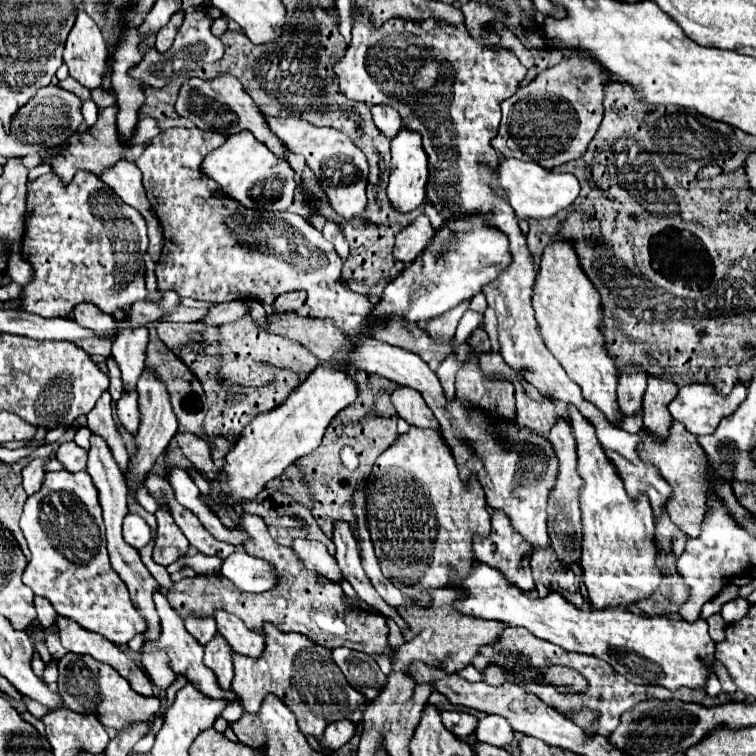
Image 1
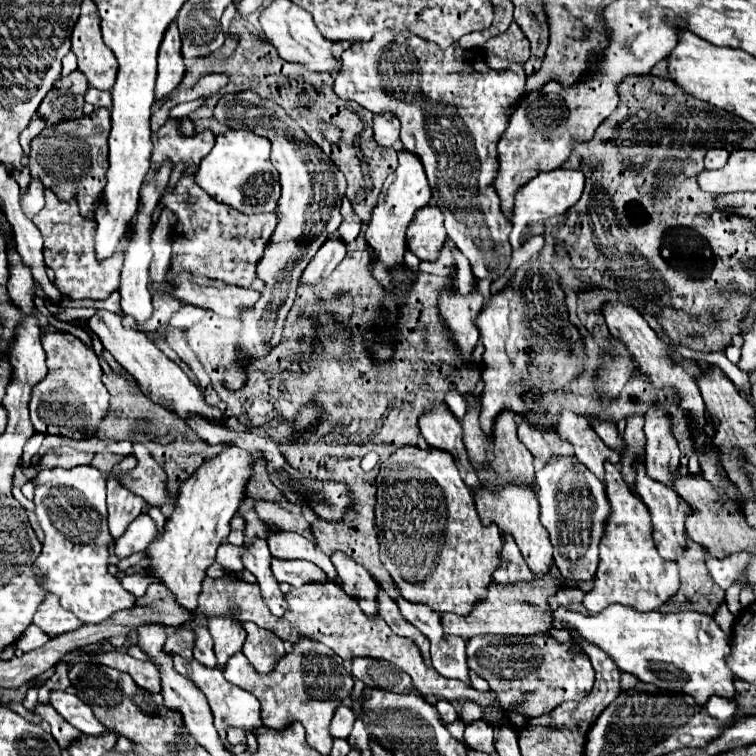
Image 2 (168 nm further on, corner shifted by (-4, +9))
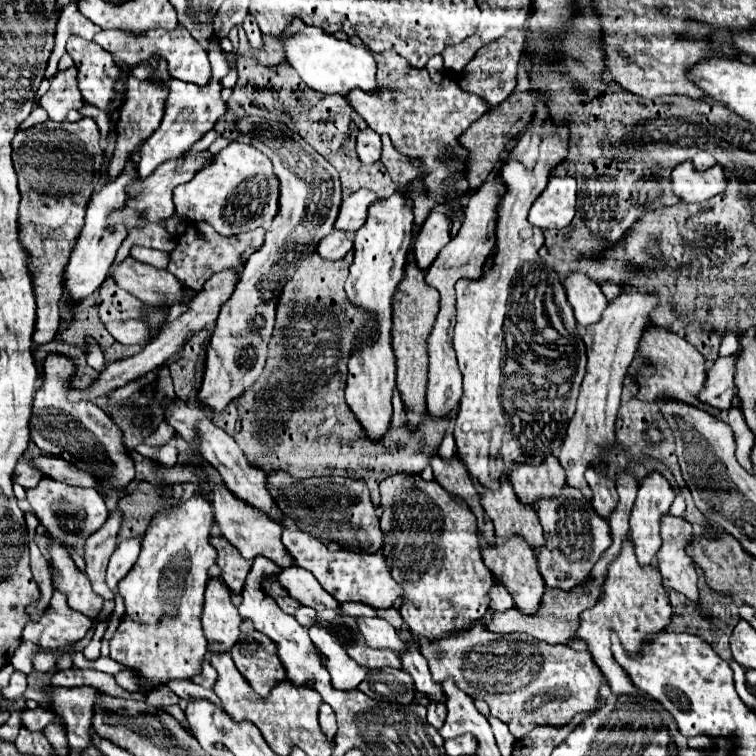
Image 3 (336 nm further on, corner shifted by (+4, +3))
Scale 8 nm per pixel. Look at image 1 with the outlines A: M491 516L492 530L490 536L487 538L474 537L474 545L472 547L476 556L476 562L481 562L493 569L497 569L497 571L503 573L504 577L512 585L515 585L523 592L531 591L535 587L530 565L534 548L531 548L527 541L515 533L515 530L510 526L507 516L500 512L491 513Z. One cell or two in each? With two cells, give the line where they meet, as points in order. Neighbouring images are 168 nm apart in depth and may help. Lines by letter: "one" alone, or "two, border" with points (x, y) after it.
A: one

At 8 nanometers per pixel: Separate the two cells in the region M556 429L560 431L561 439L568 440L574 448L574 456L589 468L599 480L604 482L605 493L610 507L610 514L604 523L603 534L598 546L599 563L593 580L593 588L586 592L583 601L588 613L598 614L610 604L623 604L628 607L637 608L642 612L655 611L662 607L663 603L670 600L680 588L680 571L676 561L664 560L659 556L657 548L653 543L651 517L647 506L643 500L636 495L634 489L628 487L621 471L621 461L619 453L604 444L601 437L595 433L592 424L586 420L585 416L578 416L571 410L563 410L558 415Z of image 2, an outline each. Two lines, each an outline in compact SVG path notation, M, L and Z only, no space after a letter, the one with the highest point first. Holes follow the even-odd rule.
M562 409L558 415L556 429L560 431L561 439L572 444L574 456L577 456L580 463L589 468L599 480L604 479L604 463L621 466L622 458L619 453L604 444L585 416L578 416L571 410Z
M604 463L605 493L610 514L604 523L598 546L599 563L593 588L583 601L588 613L598 614L610 604L623 604L642 612L655 611L670 600L680 588L680 571L676 561L664 560L653 543L651 517L643 500L628 487L621 466Z

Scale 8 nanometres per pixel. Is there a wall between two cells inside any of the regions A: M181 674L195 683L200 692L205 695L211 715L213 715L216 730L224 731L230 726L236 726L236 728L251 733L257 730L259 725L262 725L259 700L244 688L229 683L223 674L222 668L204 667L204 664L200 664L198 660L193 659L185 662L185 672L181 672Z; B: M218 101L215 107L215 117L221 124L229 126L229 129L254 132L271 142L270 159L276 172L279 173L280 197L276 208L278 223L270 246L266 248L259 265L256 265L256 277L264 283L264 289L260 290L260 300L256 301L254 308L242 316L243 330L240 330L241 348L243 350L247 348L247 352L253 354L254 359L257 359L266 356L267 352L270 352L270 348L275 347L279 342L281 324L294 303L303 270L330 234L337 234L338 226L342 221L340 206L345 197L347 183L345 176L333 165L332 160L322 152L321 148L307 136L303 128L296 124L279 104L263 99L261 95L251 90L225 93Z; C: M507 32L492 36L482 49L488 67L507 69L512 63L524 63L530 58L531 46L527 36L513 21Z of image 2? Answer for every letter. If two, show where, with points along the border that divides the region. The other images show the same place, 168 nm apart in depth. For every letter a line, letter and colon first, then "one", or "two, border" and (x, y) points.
A: one
B: one
C: one

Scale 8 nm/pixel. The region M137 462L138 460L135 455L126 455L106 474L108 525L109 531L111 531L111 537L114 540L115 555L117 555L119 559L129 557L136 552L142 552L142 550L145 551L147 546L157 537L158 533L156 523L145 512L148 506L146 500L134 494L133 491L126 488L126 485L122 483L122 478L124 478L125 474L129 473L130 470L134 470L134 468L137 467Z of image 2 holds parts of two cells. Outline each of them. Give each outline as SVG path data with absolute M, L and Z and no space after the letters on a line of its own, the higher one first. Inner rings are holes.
M130 454L119 460L112 470L106 474L106 503L108 506L108 525L111 537L115 541L119 539L127 529L127 526L144 513L148 503L143 497L134 494L122 483L122 478L130 470L137 467L137 458Z
M146 512L139 514L127 526L126 532L114 541L115 555L122 559L136 552L145 551L147 546L157 537L158 530L155 524Z

